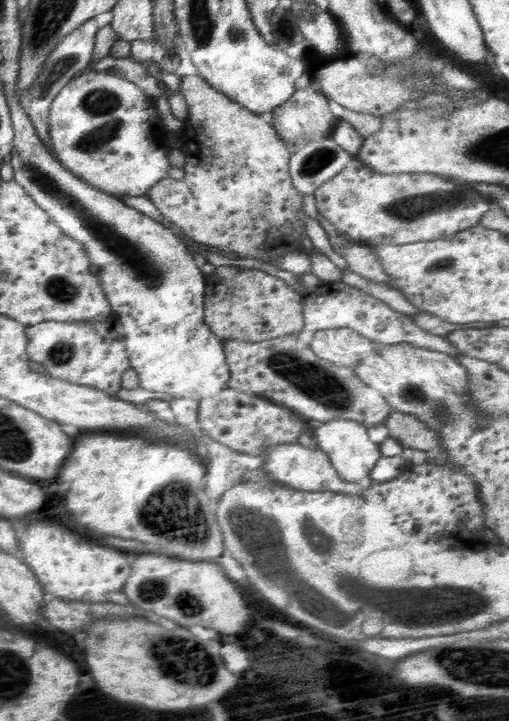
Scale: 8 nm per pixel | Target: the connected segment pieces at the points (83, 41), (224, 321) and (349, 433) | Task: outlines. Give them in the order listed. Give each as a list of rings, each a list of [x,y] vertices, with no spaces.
[[[106,11],[102,14],[94,15],[94,18],[89,18],[80,26],[70,31],[68,36],[65,36],[54,48],[53,52],[49,54],[48,60],[42,72],[34,83],[33,89],[30,89],[24,100],[24,107],[29,118],[32,120],[33,126],[37,131],[37,135],[42,141],[42,144],[54,154],[49,137],[49,110],[54,100],[54,97],[74,78],[80,70],[85,70],[89,67],[93,55],[93,46],[95,43],[95,36],[98,30],[103,26],[109,25],[112,20],[111,12]]]
[[[231,265],[219,266],[212,272],[212,274],[205,278],[205,306],[204,306],[204,322],[206,326],[220,339],[234,340],[238,342],[262,342],[268,339],[278,338],[290,333],[300,332],[304,329],[304,308],[303,296],[293,291],[286,282],[271,276],[267,272],[257,269],[242,269],[239,267],[232,267]]]
[[[335,418],[324,421],[314,429],[314,439],[318,448],[326,452],[339,477],[348,482],[358,482],[361,478],[368,477],[378,459],[382,457],[379,445],[370,441],[367,428],[356,421]]]

